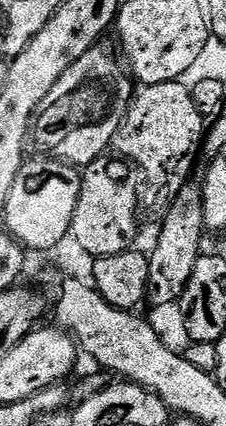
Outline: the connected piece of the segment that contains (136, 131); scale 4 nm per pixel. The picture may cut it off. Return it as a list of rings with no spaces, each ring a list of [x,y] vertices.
[[[176,82],[139,86],[130,101],[124,121],[120,121],[120,129],[116,129],[112,147],[113,150],[119,151],[115,152],[123,160],[131,164],[134,162],[142,170],[145,184],[154,183],[154,187],[162,187],[162,183],[170,183],[170,187],[174,187],[174,191],[180,193],[180,189],[187,186],[189,179],[186,178],[189,177],[190,170],[198,159],[198,151],[200,155],[204,147],[204,116],[200,113],[200,109],[196,109],[193,90]]]

